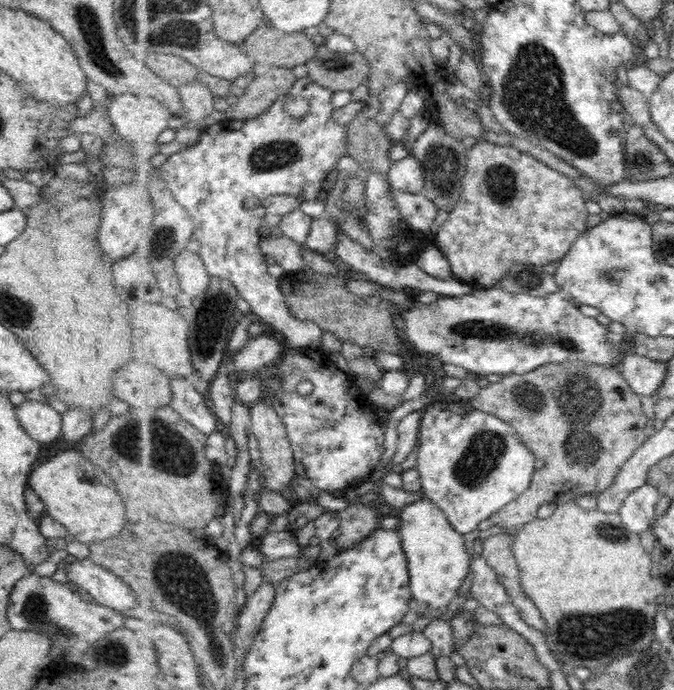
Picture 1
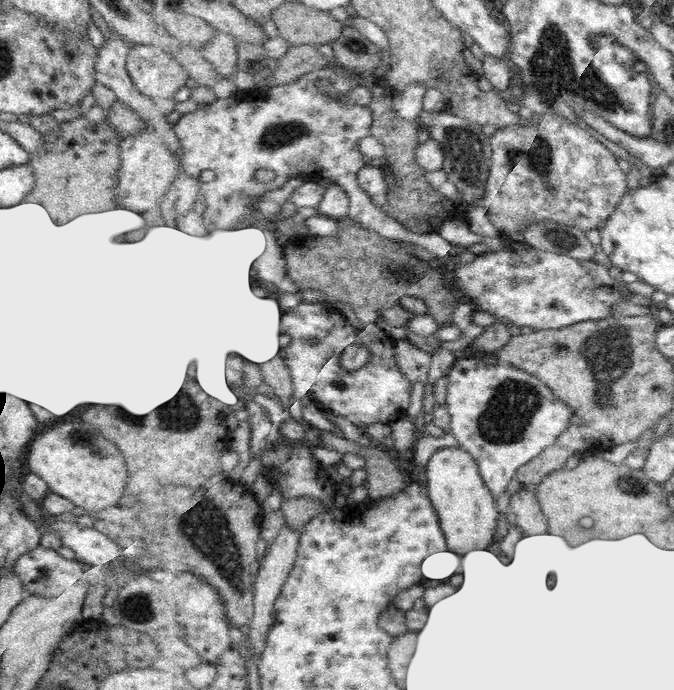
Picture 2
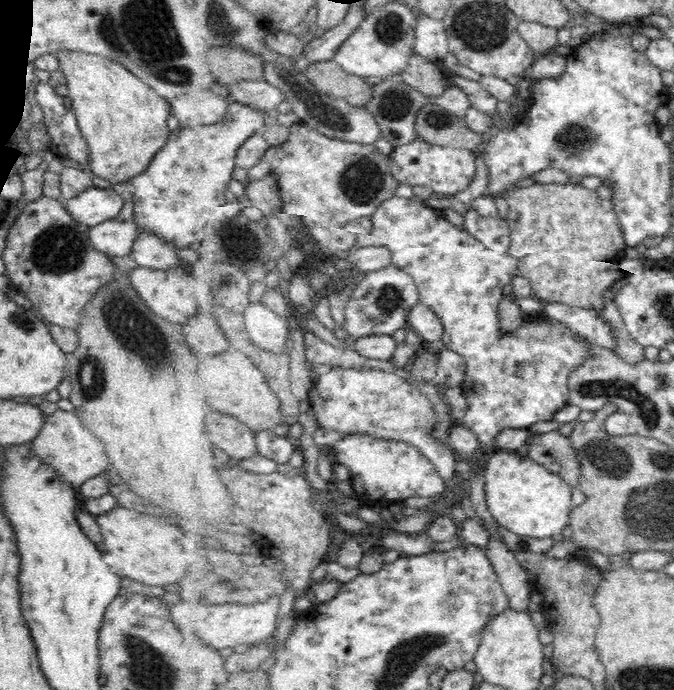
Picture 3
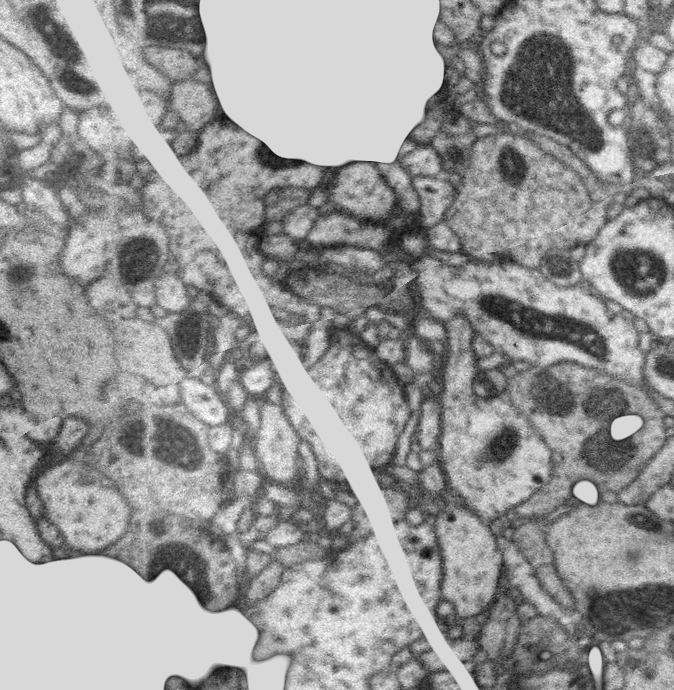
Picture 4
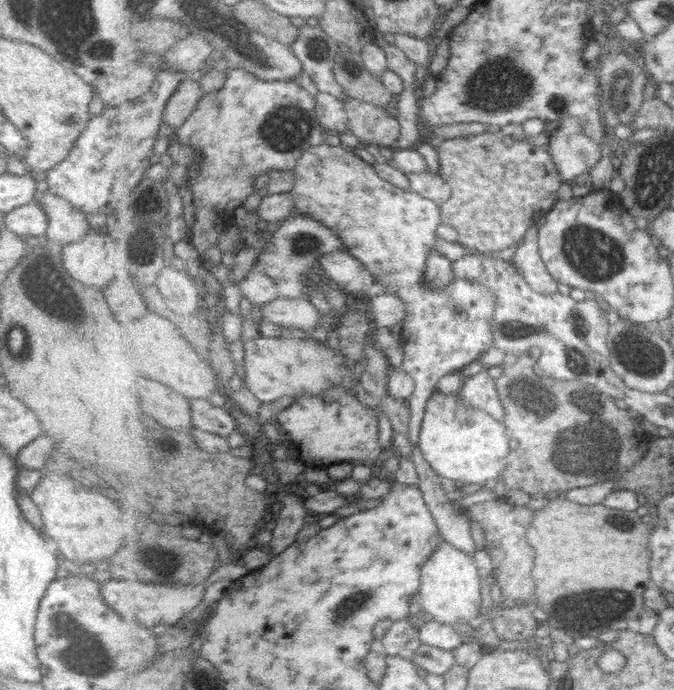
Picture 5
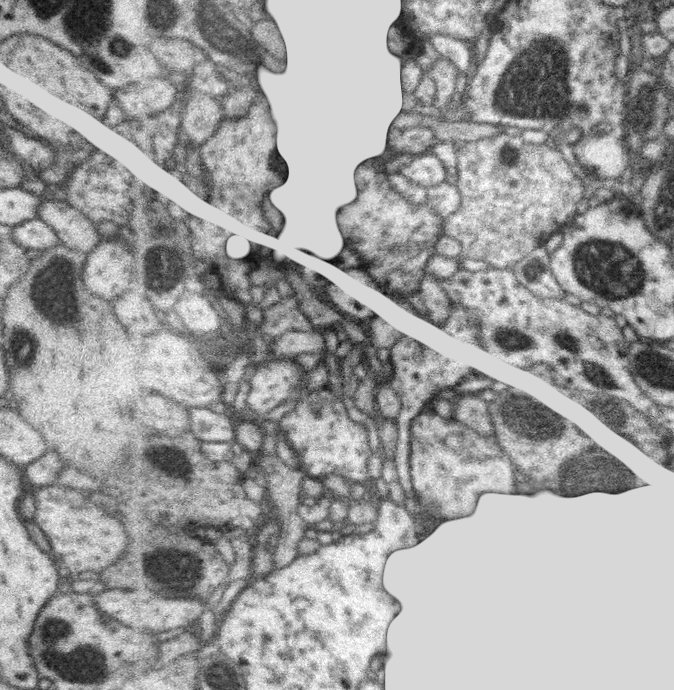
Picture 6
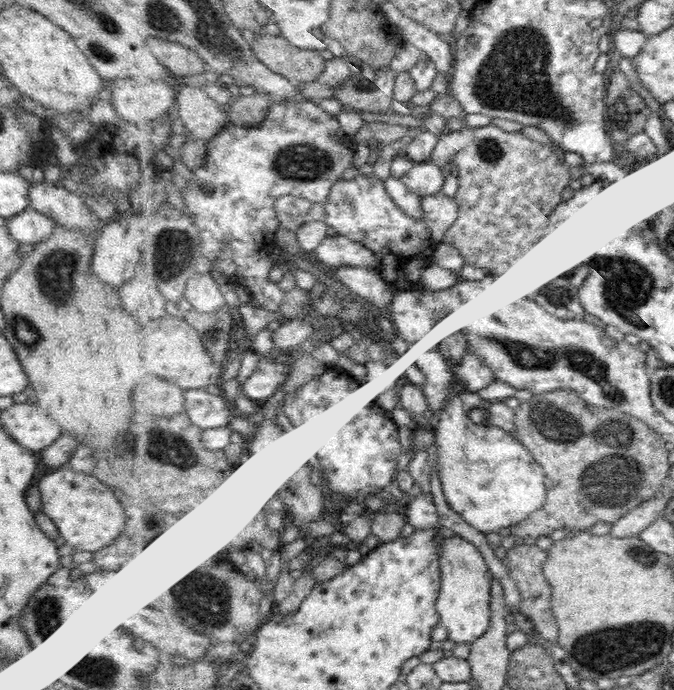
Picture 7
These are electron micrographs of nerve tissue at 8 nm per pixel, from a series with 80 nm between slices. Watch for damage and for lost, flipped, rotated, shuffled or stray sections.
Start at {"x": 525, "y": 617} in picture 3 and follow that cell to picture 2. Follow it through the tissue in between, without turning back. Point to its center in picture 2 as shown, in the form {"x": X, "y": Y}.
{"x": 468, "y": 509}

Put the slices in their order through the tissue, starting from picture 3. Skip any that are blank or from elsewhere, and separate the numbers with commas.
3, 5, 6, 7, 4, 1, 2

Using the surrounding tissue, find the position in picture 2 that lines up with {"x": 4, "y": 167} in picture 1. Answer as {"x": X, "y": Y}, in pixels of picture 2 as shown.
{"x": 19, "y": 116}

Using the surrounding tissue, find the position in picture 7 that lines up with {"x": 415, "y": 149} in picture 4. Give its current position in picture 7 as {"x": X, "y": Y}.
{"x": 413, "y": 167}

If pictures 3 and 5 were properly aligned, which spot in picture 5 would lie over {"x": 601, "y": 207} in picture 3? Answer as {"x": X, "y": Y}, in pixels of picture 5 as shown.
{"x": 529, "y": 151}

